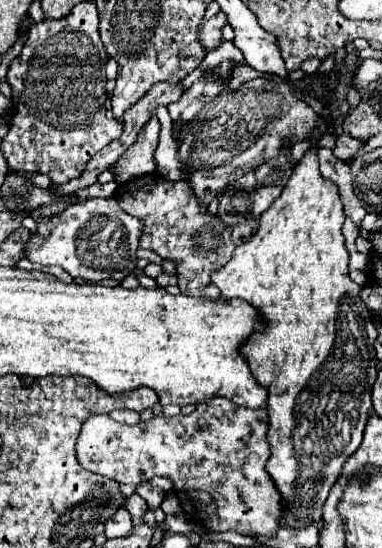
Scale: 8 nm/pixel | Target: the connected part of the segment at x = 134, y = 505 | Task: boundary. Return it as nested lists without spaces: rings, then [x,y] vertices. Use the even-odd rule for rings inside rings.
[[[134,494],[134,496],[126,498],[126,502],[124,502],[124,508],[126,508],[126,510],[132,514],[132,516],[136,516],[136,518],[142,518],[142,516],[148,512],[146,500],[144,500],[142,496],[138,496],[138,494]]]

